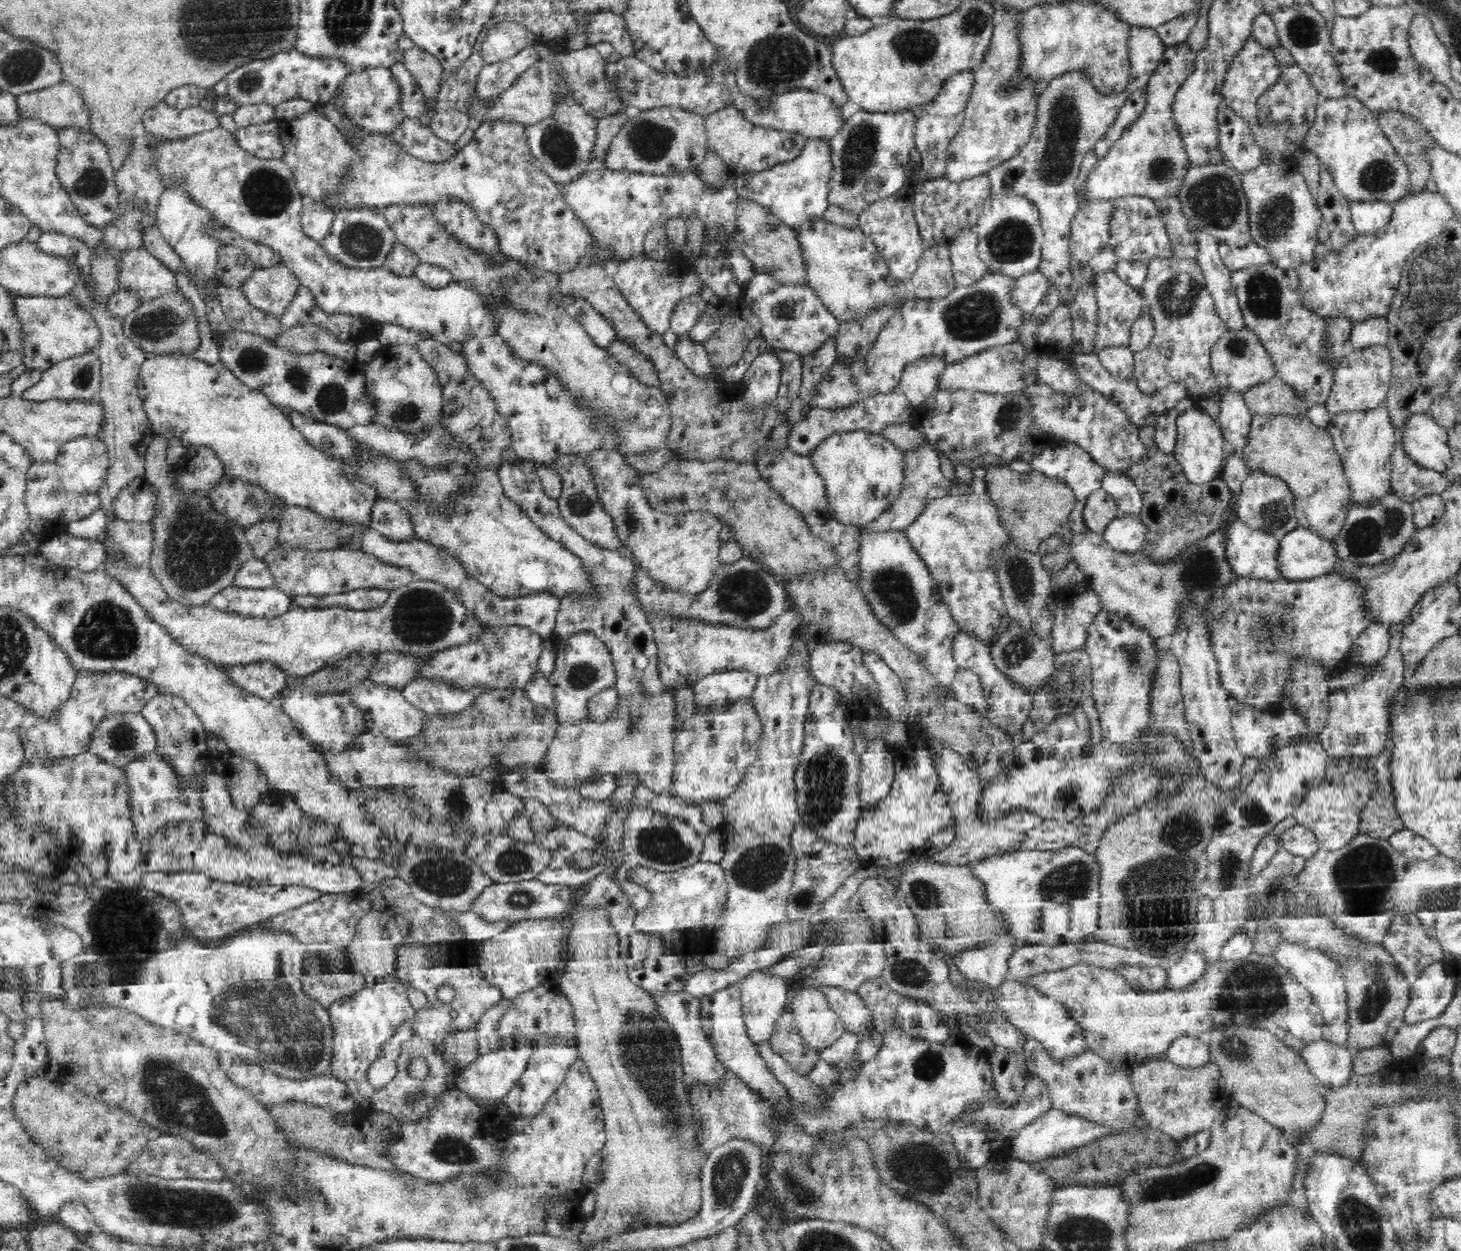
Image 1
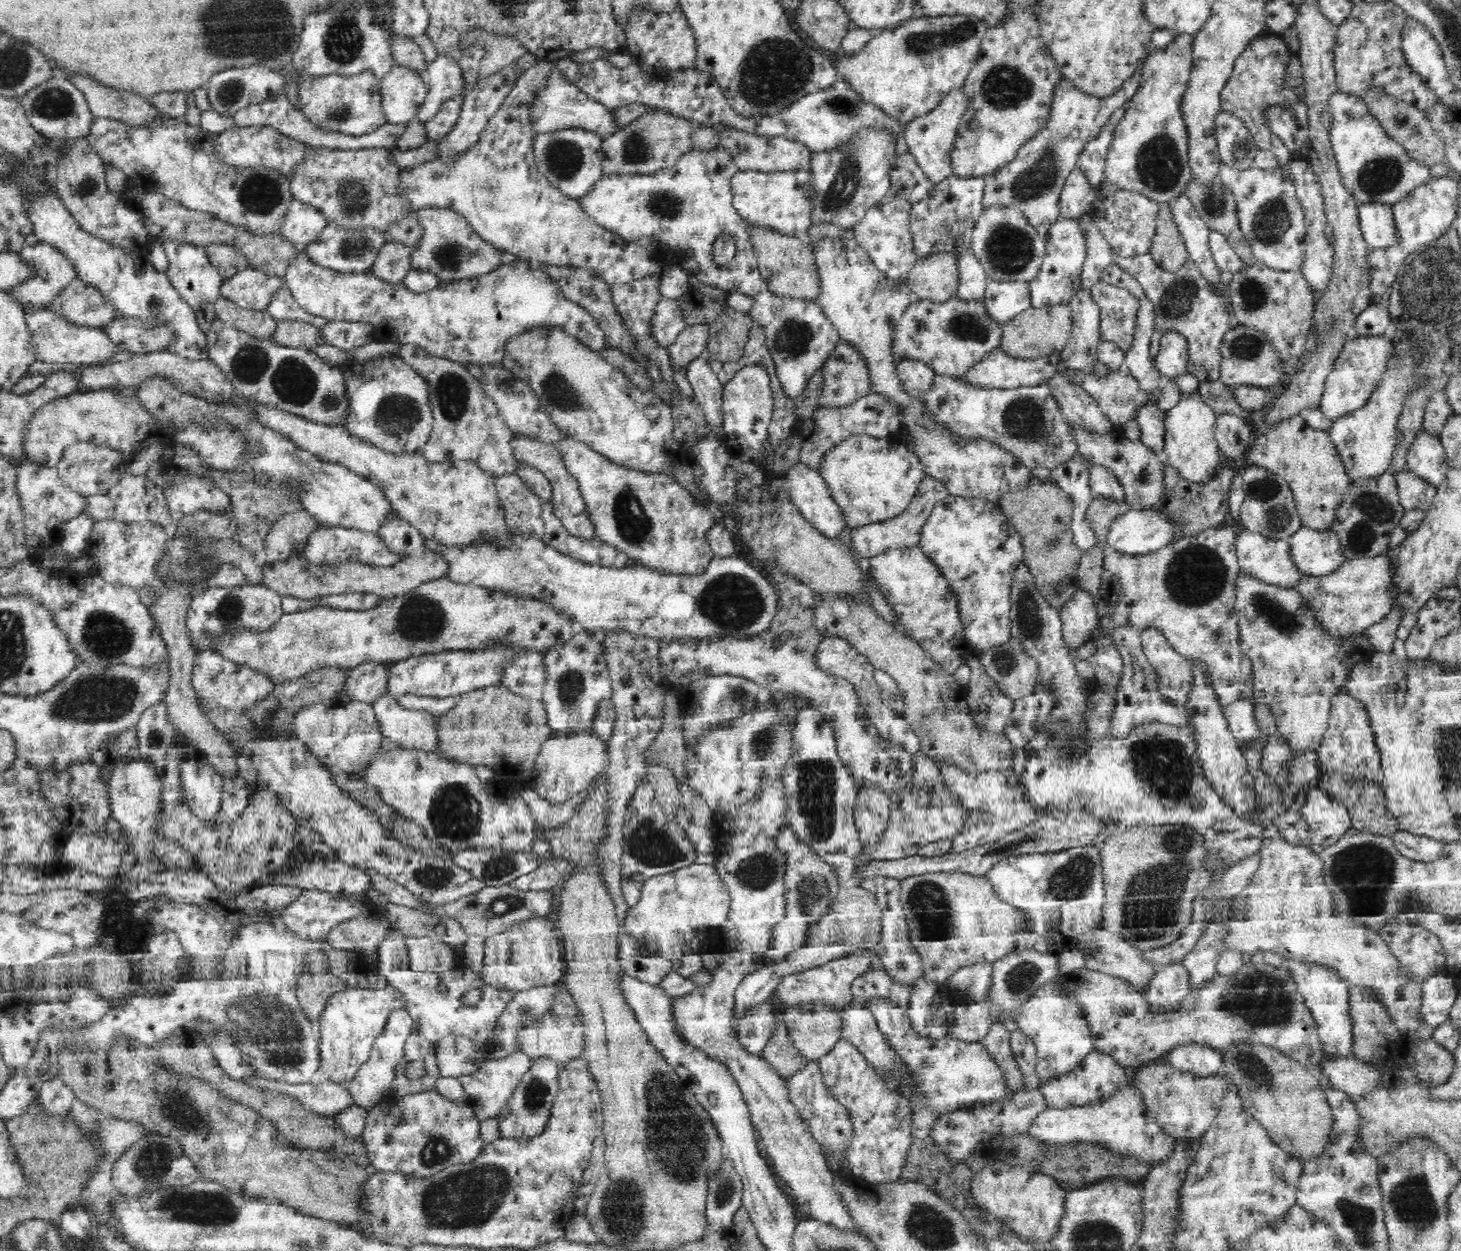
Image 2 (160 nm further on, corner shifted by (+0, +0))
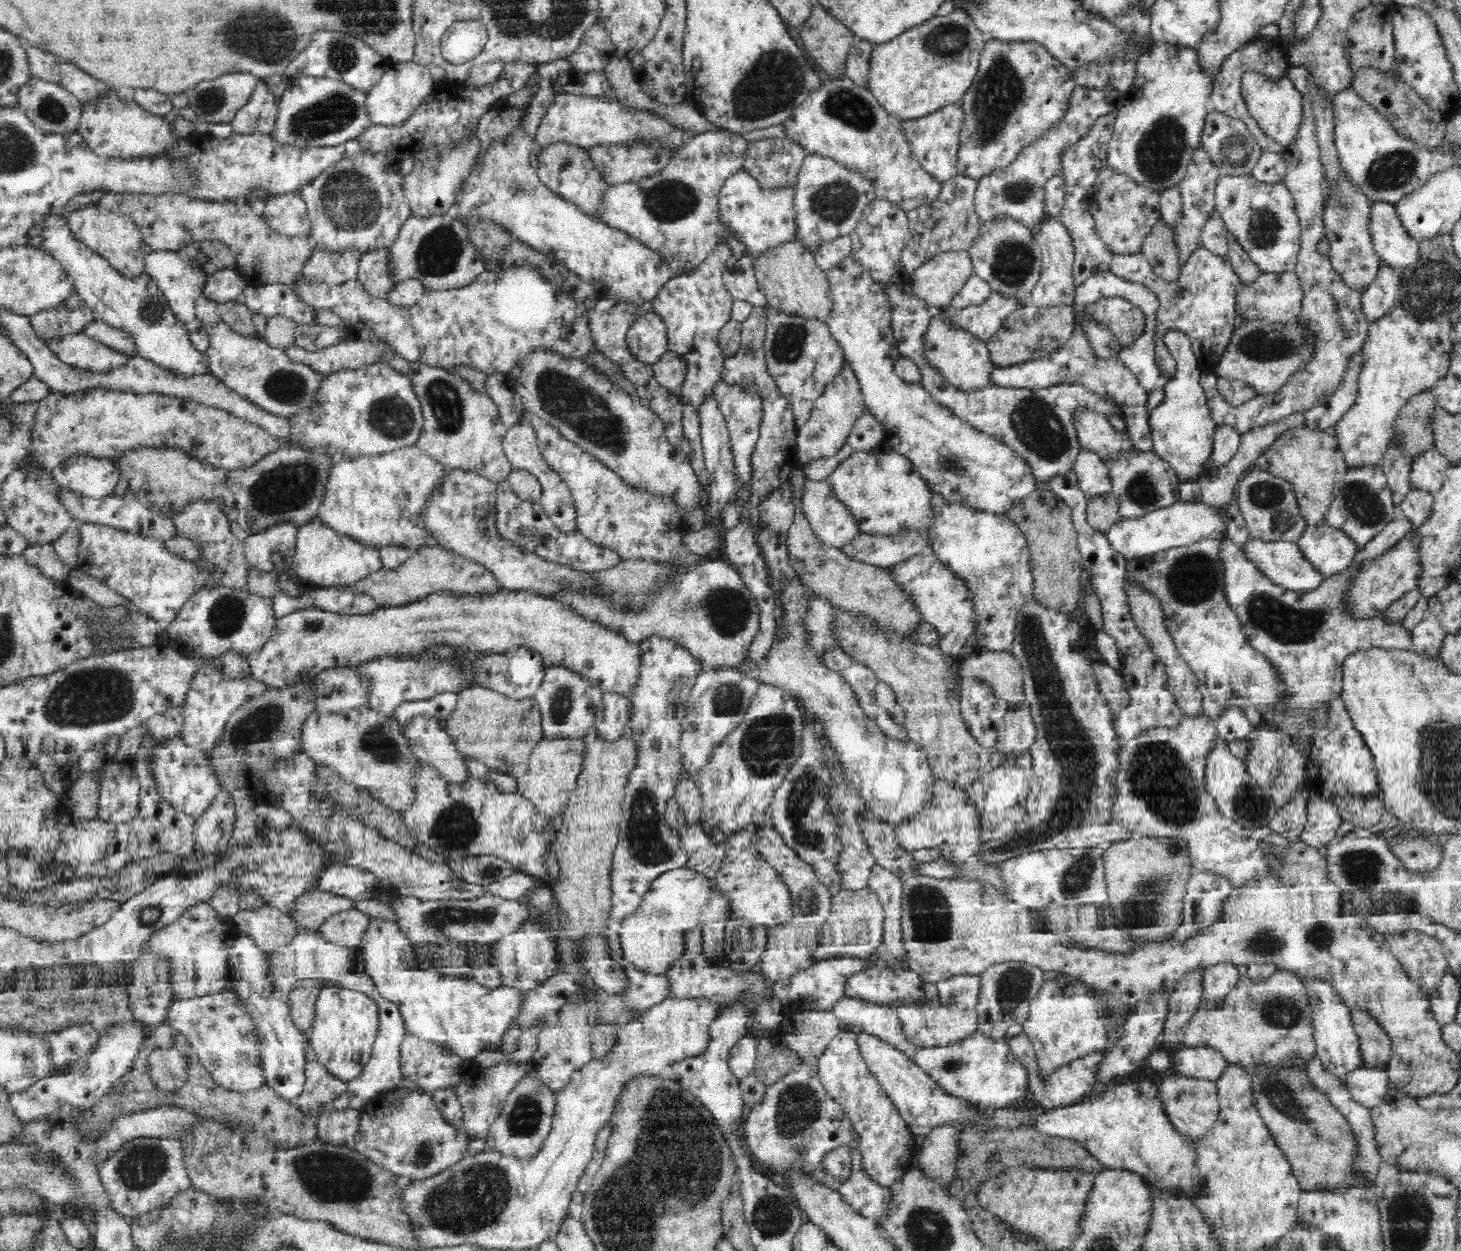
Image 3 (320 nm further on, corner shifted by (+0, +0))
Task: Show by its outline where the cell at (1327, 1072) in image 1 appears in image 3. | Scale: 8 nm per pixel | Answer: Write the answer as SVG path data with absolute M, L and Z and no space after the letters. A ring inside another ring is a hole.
M1358 1067L1346 1073L1345 1087L1358 1103L1370 1108L1380 1104L1389 1094L1387 1070Z

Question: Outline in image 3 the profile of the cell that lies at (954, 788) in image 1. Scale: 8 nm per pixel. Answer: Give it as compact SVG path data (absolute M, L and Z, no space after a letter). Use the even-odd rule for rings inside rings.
M1012 760L1002 762L994 770L980 777L968 790L968 801L976 809L980 821L982 842L998 840L1013 835L1026 814L1026 802L1030 792L1030 782L1026 779L1024 768Z

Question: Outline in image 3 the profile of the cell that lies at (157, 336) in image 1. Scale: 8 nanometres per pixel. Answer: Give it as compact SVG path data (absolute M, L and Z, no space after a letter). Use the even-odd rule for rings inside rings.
M94 321L84 328L86 335L94 337L94 339L102 341L102 343L110 346L116 351L122 351L124 354L133 357L138 350L137 340L132 333L122 331L114 325Z

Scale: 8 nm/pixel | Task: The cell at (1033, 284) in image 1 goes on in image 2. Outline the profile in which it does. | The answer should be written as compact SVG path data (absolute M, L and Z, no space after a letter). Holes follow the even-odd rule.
M991 281L985 288L986 307L1000 323L1006 323L1018 314L1032 307L1030 282Z

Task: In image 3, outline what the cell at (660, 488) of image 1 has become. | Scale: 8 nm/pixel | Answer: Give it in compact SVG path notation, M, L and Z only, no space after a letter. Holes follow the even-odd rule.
M802 466L790 473L787 484L792 489L792 503L795 513L786 535L789 562L796 575L811 594L826 600L834 608L858 612L878 621L899 635L910 637L919 628L921 616L915 611L911 600L894 582L889 570L854 560L844 552L843 547L832 547L814 534L802 508L802 481L805 477Z

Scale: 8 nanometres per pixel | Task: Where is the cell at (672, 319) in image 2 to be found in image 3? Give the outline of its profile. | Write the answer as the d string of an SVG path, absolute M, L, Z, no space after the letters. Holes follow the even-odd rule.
M654 307L630 328L629 347L646 363L655 363L668 350L668 325Z

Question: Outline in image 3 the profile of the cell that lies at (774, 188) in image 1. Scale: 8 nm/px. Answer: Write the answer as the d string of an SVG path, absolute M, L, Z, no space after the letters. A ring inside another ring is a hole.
M742 168L725 180L718 194L716 214L734 233L734 238L742 241L746 249L756 258L774 245L796 239L799 227L796 221L794 196L796 185L764 188L758 179Z

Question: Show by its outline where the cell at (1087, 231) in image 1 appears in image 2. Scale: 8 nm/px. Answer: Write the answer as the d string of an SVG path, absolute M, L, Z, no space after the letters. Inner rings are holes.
M1062 218L1050 228L1050 238L1045 242L1045 257L1040 272L1030 281L1032 307L1048 308L1058 304L1068 304L1082 284L1082 268L1088 254L1088 236L1074 218Z

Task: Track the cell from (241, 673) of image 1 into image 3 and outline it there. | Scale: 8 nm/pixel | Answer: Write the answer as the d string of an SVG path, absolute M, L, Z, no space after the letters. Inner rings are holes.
M203 656L197 664L185 698L184 730L180 732L180 736L187 745L210 752L223 733L230 716L254 696L261 695L267 687L266 683L256 680L251 675L230 677L222 672L220 665L213 660L213 656Z

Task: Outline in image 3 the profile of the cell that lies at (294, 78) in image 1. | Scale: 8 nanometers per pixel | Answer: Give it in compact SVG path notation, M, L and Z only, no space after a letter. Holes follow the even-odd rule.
M230 72L230 74L222 74L214 80L202 82L193 90L189 89L184 92L184 95L188 97L188 108L194 109L194 112L202 119L208 122L230 123L262 82L263 78L250 72Z

